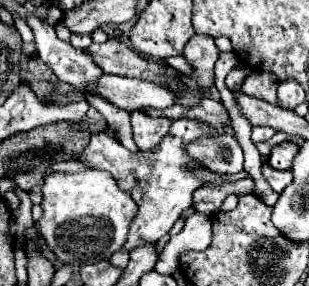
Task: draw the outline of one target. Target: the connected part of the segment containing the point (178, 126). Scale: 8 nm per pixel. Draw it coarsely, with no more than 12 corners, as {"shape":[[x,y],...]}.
{"shape":[[181,118],[159,150],[91,136],[81,160],[139,206],[125,250],[157,242],[193,206],[205,166],[187,154],[225,126]]}

